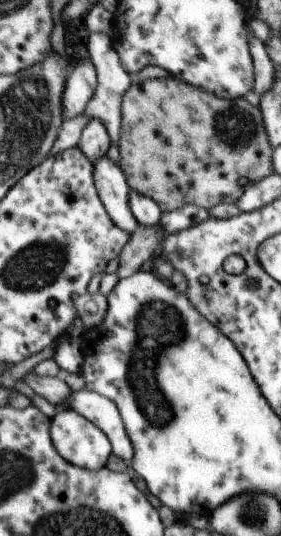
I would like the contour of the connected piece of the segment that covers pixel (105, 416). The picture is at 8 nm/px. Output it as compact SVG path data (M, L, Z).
M88 389L72 391L66 406L57 409L72 409L93 422L111 442L113 453L130 464L133 457L132 441L128 438L118 407L109 398Z

